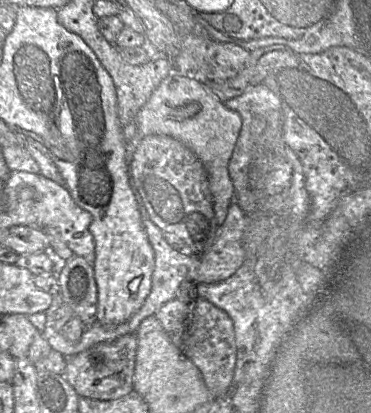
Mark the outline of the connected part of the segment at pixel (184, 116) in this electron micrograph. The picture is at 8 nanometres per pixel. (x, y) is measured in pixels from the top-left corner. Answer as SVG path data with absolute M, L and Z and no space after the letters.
M172 73L152 92L133 122L141 139L155 134L171 136L186 145L200 159L208 175L217 222L223 224L230 205L235 202L228 165L242 126L240 114L225 107L209 91L206 80Z

